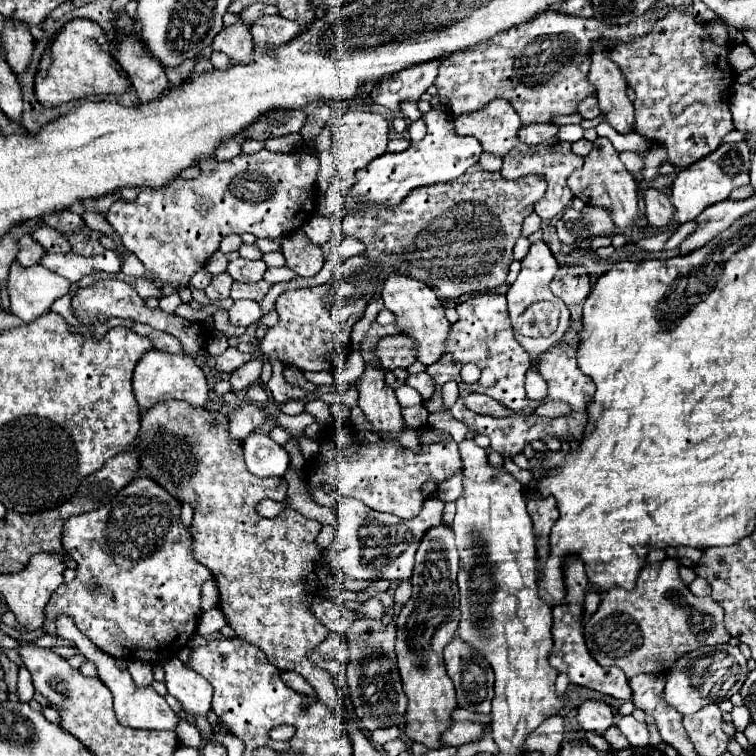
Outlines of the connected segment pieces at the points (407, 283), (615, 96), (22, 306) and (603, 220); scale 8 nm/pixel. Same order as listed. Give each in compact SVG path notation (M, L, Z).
M394 271L384 281L382 301L398 317L396 319L398 333L408 335L414 341L416 359L426 367L440 361L440 357L446 353L446 339L448 339L452 323L446 319L444 307L440 303L440 299L434 295L434 291L428 285L420 283L418 279L412 279L412 277L406 277L406 275Z
M596 45L592 53L592 67L590 67L588 81L596 87L596 97L604 121L622 135L632 133L634 107L626 95L628 81L618 69L618 65L606 53L602 53L602 45Z
M18 261L10 267L6 279L6 293L10 299L8 311L24 323L50 311L50 305L70 289L70 281L44 265L22 267Z
M586 205L582 211L566 209L556 221L556 233L560 243L578 245L584 239L594 239L600 235L612 235L614 223L610 213L602 207Z

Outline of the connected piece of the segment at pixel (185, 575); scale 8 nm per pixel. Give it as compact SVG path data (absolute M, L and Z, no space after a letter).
M140 477L140 479L134 479L128 487L124 487L108 505L96 509L96 511L90 511L86 515L76 515L76 517L70 517L70 521L64 525L64 531L62 531L62 545L64 545L64 551L76 561L76 577L70 581L70 583L62 583L52 599L48 601L46 605L46 617L50 621L56 621L58 615L68 615L76 627L98 647L102 649L104 653L108 653L110 657L114 659L124 659L124 661L146 661L150 665L162 665L162 661L168 661L170 657L176 657L180 653L182 647L186 647L186 643L196 635L196 627L198 627L198 619L200 619L200 587L204 581L212 579L212 573L194 561L192 557L192 551L190 551L190 535L186 531L186 527L182 525L182 519L180 519L180 503L168 493L164 491L156 481L148 479L148 477Z

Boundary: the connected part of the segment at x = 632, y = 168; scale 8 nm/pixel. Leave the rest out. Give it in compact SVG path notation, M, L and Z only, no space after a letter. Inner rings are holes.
M622 151L620 153L620 161L626 165L626 169L630 173L638 173L644 169L644 163L642 163L642 157L638 153L632 153L632 151Z

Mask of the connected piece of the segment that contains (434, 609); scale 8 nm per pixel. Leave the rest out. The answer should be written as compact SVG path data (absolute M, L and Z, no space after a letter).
M446 525L430 529L420 541L416 553L416 565L412 575L412 597L402 607L396 619L396 659L402 675L402 687L408 697L404 735L410 741L426 745L426 749L442 747L442 729L452 725L452 711L458 707L454 683L450 681L442 649L456 635L460 621L460 603L458 603L458 553L454 545L454 533Z

